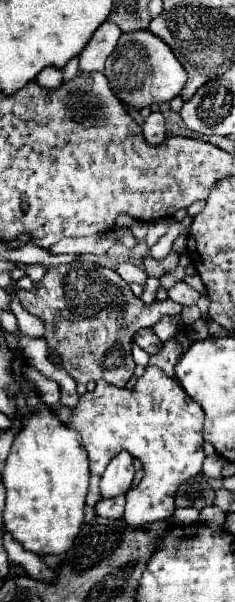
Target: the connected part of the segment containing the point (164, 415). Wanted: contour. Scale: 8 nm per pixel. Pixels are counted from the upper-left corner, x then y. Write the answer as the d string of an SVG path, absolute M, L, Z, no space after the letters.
M149 365L145 369L145 375L137 379L133 389L119 389L115 385L109 385L107 381L97 381L97 389L91 393L85 393L79 403L73 407L67 427L81 433L85 449L89 453L89 465L93 475L103 475L105 465L115 457L117 451L129 451L133 457L137 457L143 463L143 481L131 488L126 494L126 505L123 513L123 521L127 527L137 529L141 525L164 521L173 515L175 505L173 497L181 483L185 483L189 477L201 473L203 467L203 409L199 403L195 403L183 387L171 377L167 377L159 367Z

